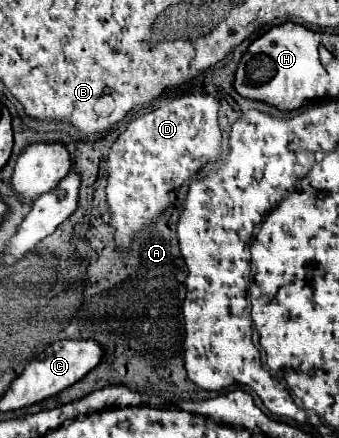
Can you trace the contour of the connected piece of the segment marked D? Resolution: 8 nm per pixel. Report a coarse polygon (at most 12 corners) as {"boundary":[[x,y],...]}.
{"boundary":[[183,93],[109,151],[115,243],[221,155],[219,103]]}

